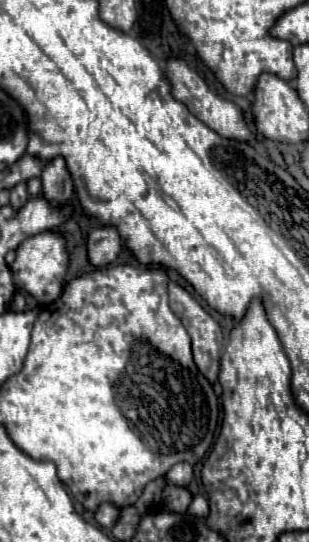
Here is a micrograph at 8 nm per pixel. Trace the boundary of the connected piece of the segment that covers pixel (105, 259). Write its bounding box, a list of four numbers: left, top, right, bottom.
[88,227,122,267]

